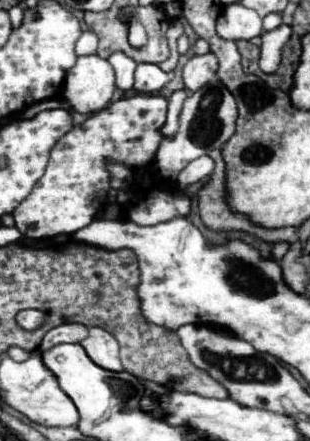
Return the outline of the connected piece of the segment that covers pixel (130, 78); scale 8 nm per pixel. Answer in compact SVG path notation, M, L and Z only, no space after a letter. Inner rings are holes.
M112 53L108 57L108 61L112 63L114 71L116 71L116 85L122 91L128 91L134 87L134 69L136 69L136 61L130 59L124 53Z

